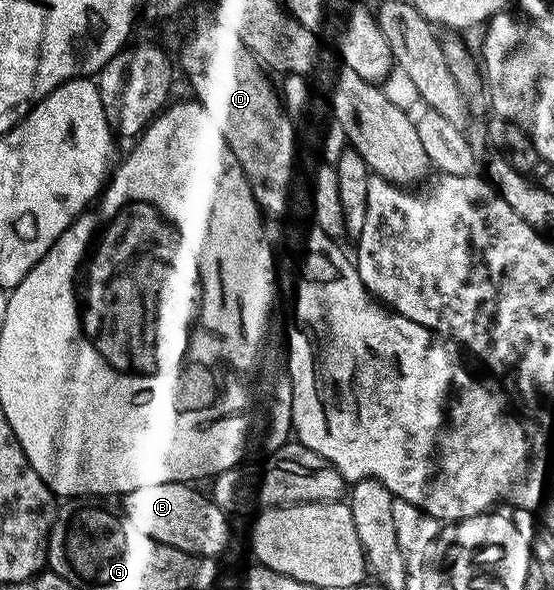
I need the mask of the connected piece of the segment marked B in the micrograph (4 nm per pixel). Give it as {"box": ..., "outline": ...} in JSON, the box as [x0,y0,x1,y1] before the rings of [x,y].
{"box":[120,483,233,559],"outline":[[[188,483],[143,485],[143,489],[131,489],[131,493],[120,496],[120,510],[131,521],[131,525],[151,537],[151,541],[217,559],[228,549],[233,539],[233,531],[229,528],[231,519],[223,509],[219,509],[219,505],[213,503],[206,492],[204,495],[195,488]]]}

